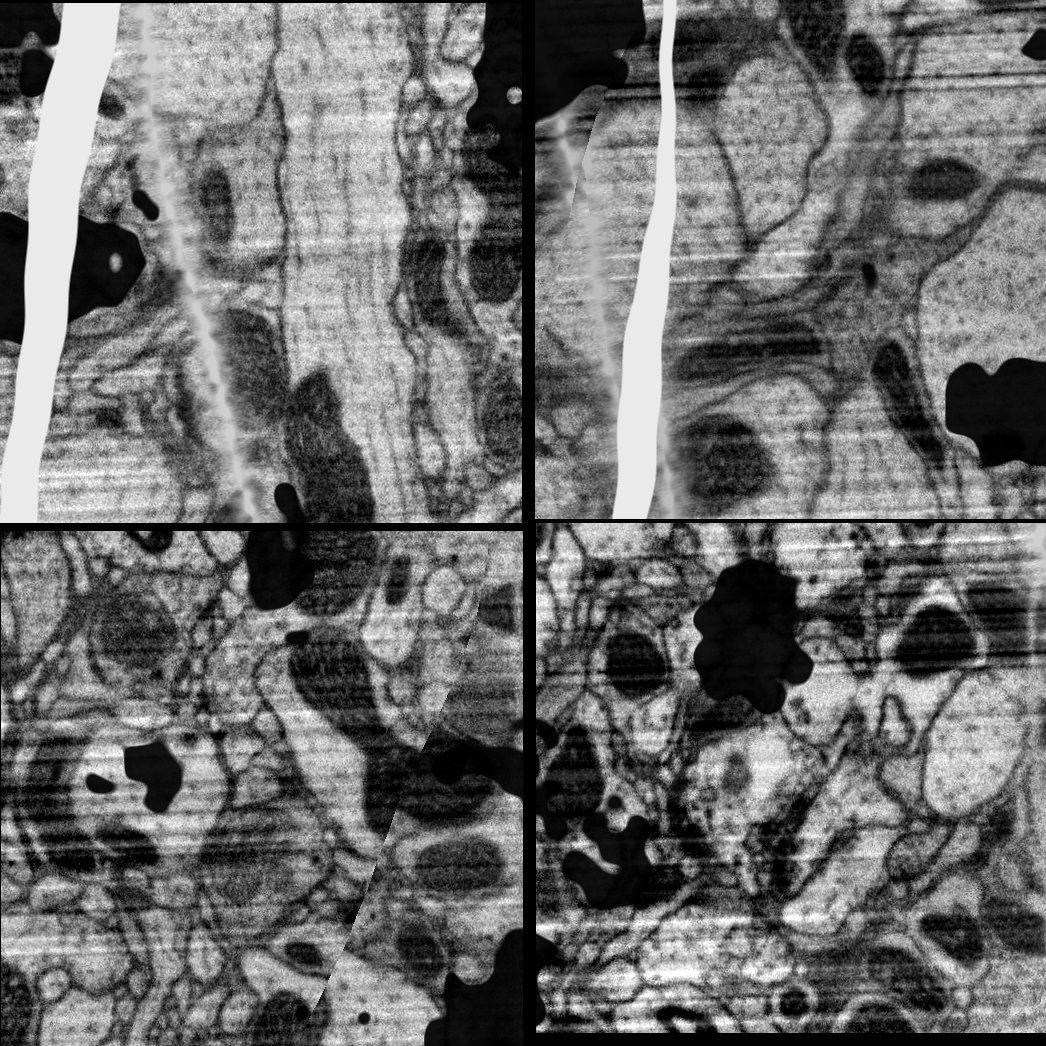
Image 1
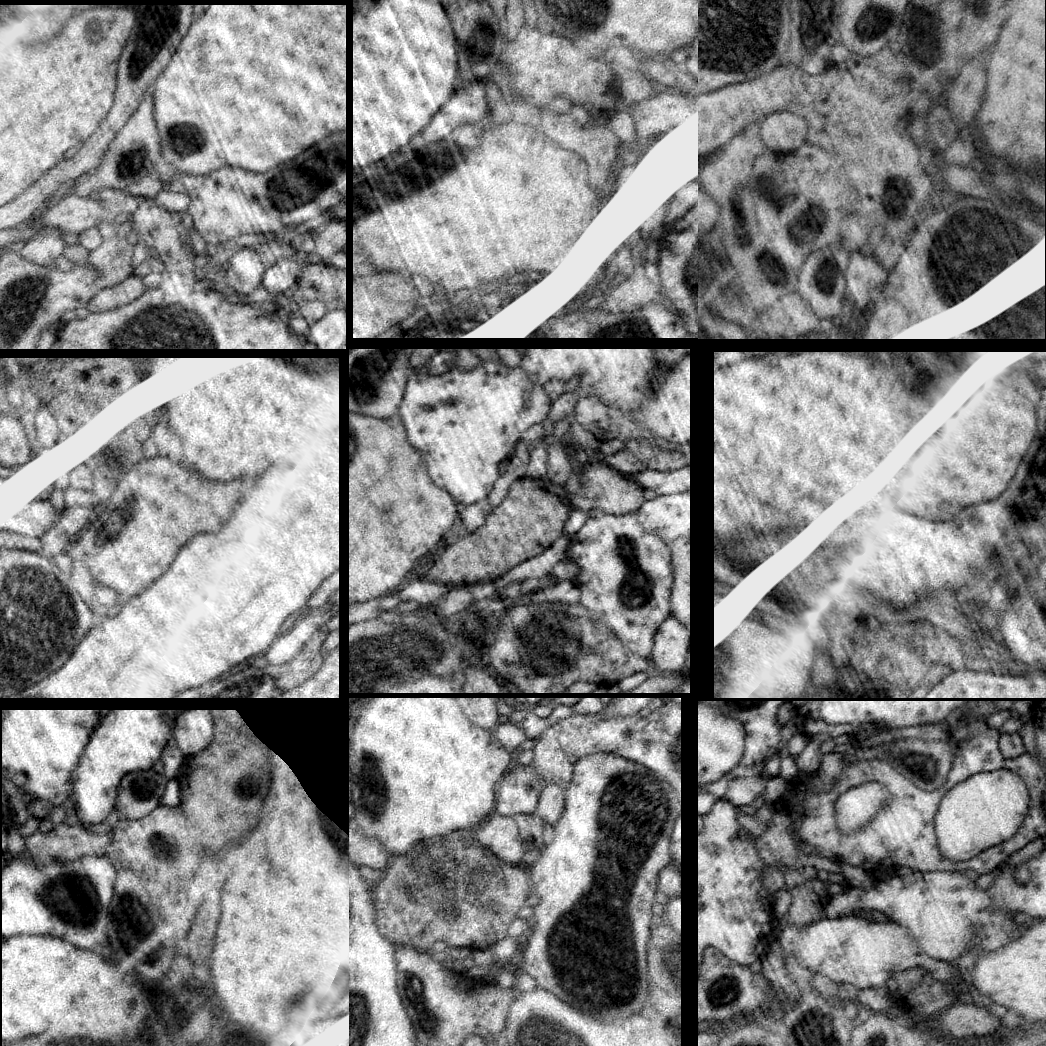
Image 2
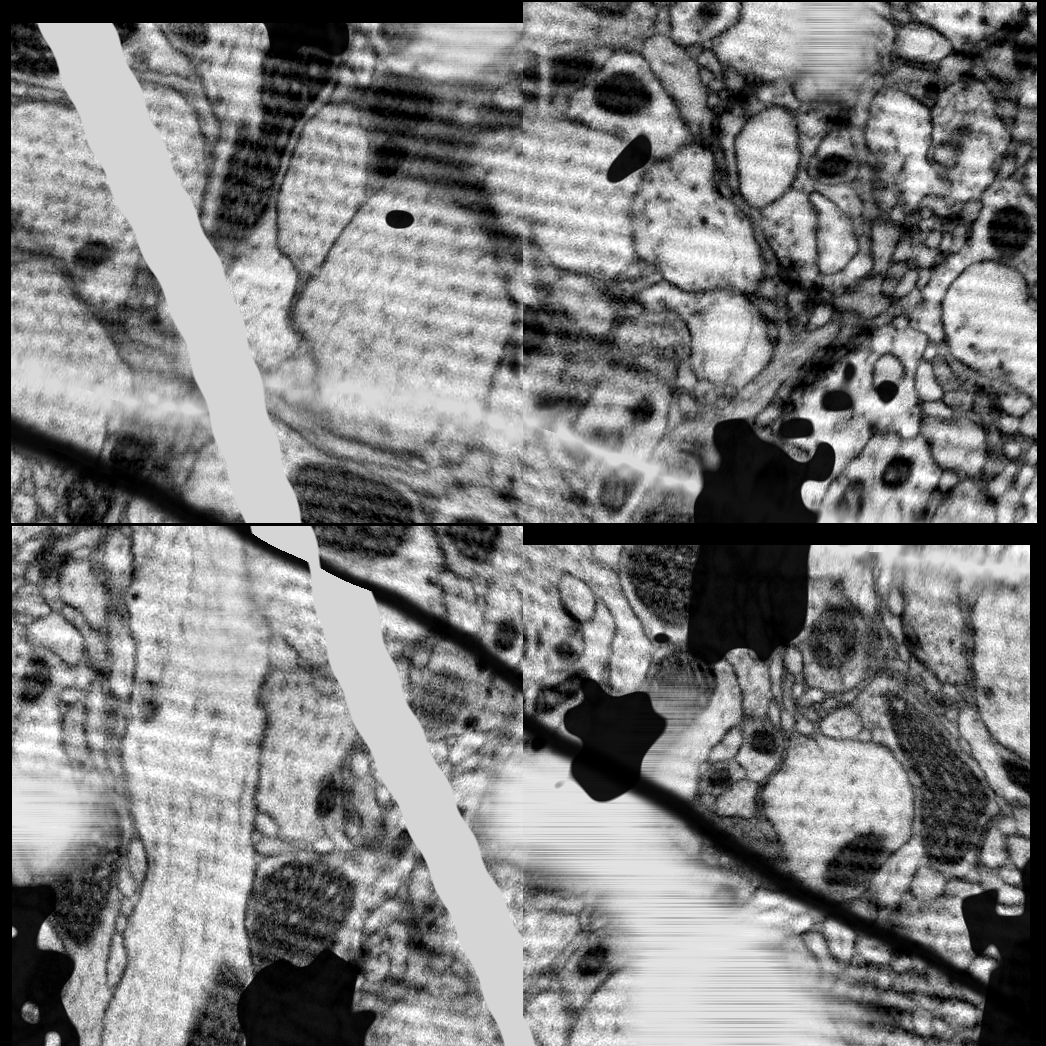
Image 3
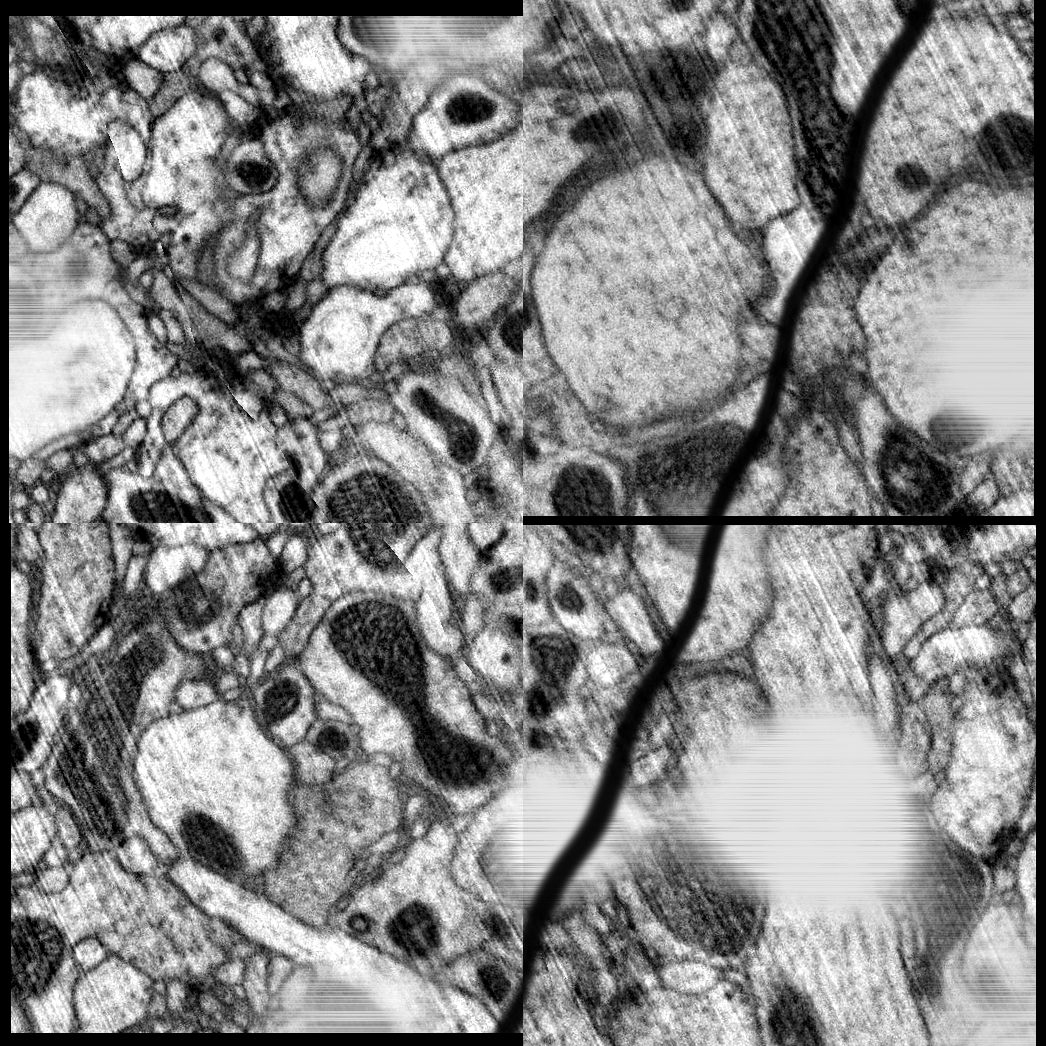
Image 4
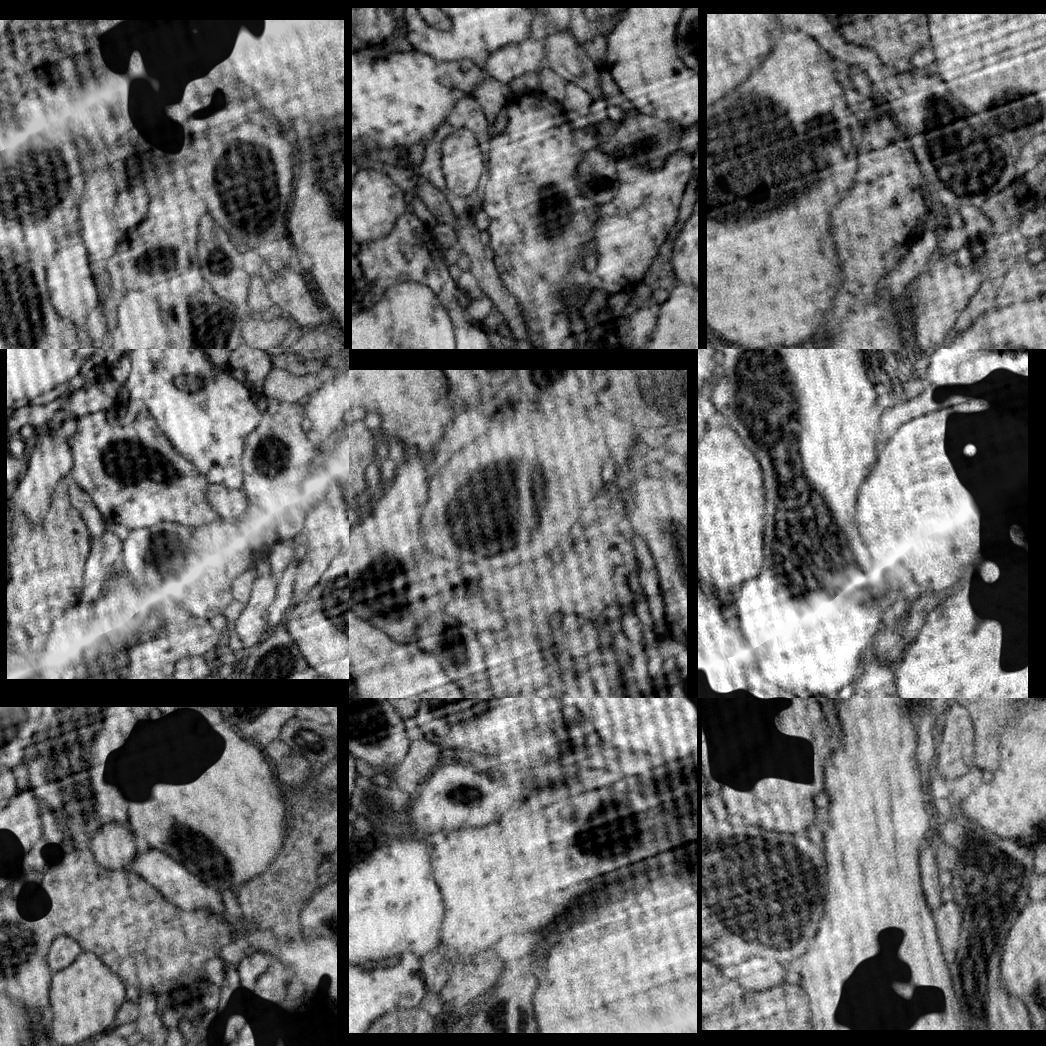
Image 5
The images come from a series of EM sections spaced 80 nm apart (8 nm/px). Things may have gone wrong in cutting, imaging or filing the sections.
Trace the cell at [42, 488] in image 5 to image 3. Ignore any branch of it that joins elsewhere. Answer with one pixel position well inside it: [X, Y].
[958, 444]

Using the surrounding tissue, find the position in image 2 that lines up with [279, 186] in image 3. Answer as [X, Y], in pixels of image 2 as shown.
[1001, 490]

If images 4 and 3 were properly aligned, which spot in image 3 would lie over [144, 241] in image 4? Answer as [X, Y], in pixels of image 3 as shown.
[944, 204]

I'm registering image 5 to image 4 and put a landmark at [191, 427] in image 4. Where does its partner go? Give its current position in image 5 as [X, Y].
[165, 382]

